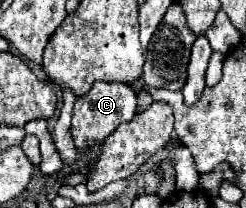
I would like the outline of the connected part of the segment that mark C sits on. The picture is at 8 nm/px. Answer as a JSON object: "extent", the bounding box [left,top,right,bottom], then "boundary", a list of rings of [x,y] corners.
{"extent":[71,81,137,151],"boundary":[[[99,81],[95,83],[95,87],[83,95],[77,97],[75,107],[73,107],[73,119],[71,119],[71,139],[75,143],[75,149],[79,151],[91,151],[91,147],[101,145],[101,141],[105,141],[121,123],[131,121],[135,117],[137,109],[137,95],[133,93],[133,89],[129,85],[123,83],[107,83],[107,81]]]}

